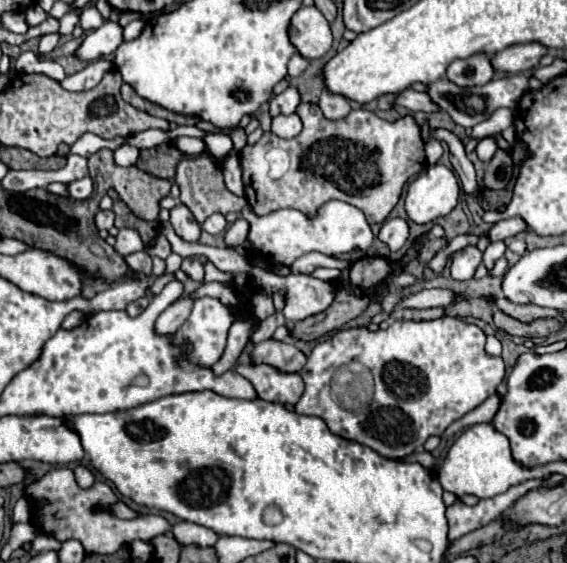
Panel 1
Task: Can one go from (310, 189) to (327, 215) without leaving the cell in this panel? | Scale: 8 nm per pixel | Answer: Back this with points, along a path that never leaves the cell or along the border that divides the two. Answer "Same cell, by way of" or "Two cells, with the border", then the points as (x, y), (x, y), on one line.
Two cells, with the border (263, 216), (271, 214), (276, 210), (293, 208), (303, 212), (308, 218), (315, 218), (317, 211), (326, 202), (338, 199), (362, 210), (370, 225)

